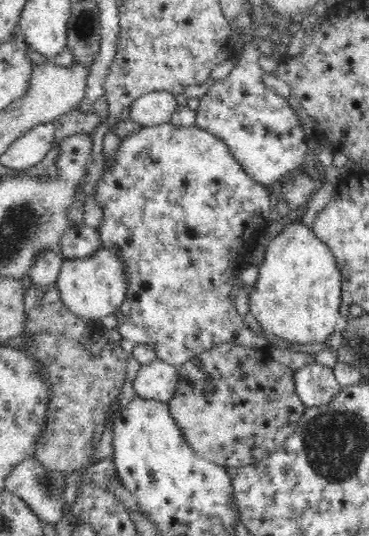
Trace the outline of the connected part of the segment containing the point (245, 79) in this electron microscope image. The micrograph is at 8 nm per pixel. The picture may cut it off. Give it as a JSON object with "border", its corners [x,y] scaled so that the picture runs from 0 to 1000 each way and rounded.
{"border":[[[675,58],[664,67],[672,78],[621,142],[583,149],[539,183],[528,235],[602,261],[656,315],[694,341],[729,351],[780,321],[818,312],[837,261],[818,235],[821,207],[786,183],[759,181],[715,157],[715,134],[699,118],[713,101],[688,80],[688,63]]]}

